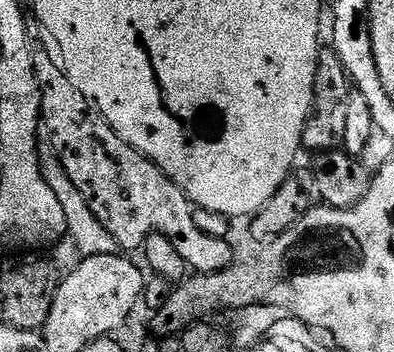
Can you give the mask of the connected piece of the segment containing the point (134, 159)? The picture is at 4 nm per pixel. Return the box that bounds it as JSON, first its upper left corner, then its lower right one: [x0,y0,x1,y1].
[33,53,237,273]

